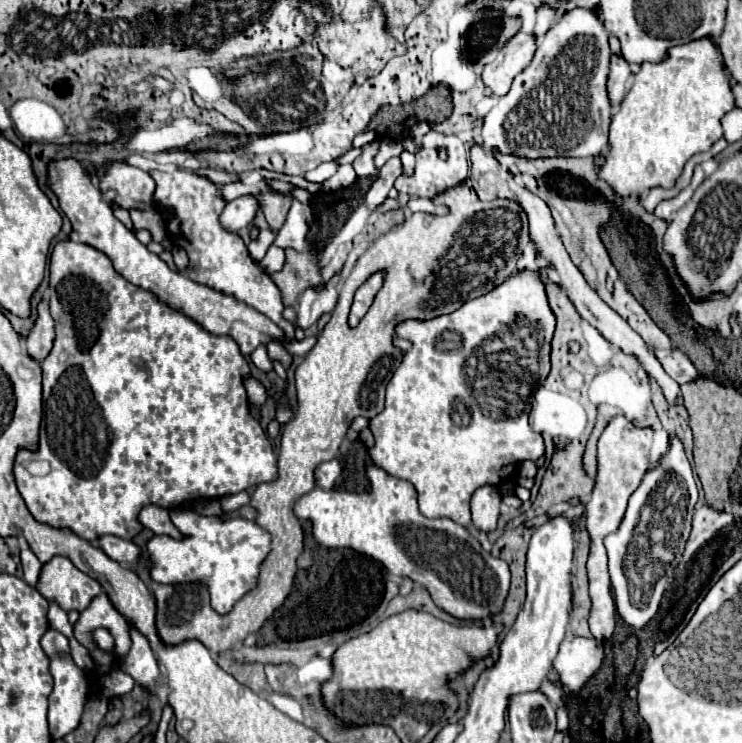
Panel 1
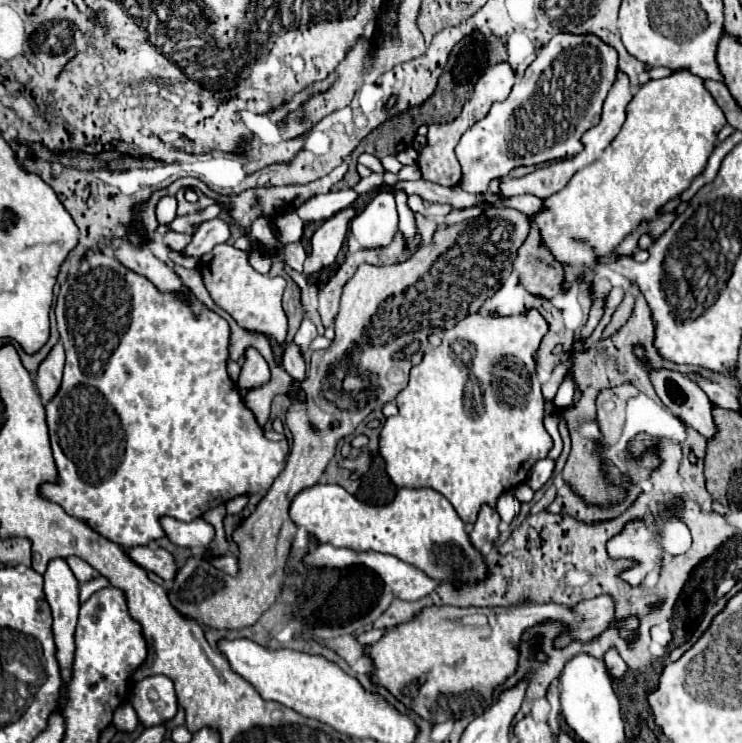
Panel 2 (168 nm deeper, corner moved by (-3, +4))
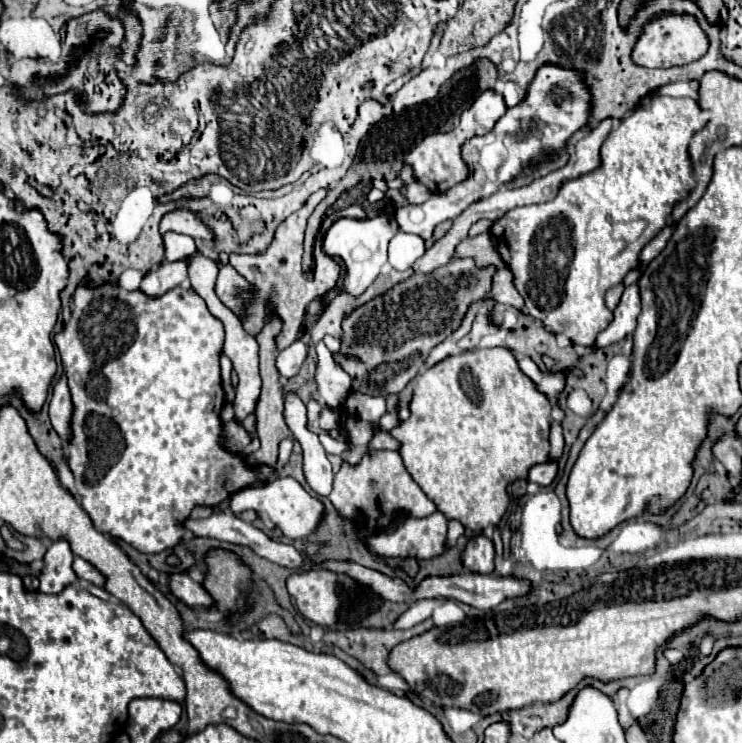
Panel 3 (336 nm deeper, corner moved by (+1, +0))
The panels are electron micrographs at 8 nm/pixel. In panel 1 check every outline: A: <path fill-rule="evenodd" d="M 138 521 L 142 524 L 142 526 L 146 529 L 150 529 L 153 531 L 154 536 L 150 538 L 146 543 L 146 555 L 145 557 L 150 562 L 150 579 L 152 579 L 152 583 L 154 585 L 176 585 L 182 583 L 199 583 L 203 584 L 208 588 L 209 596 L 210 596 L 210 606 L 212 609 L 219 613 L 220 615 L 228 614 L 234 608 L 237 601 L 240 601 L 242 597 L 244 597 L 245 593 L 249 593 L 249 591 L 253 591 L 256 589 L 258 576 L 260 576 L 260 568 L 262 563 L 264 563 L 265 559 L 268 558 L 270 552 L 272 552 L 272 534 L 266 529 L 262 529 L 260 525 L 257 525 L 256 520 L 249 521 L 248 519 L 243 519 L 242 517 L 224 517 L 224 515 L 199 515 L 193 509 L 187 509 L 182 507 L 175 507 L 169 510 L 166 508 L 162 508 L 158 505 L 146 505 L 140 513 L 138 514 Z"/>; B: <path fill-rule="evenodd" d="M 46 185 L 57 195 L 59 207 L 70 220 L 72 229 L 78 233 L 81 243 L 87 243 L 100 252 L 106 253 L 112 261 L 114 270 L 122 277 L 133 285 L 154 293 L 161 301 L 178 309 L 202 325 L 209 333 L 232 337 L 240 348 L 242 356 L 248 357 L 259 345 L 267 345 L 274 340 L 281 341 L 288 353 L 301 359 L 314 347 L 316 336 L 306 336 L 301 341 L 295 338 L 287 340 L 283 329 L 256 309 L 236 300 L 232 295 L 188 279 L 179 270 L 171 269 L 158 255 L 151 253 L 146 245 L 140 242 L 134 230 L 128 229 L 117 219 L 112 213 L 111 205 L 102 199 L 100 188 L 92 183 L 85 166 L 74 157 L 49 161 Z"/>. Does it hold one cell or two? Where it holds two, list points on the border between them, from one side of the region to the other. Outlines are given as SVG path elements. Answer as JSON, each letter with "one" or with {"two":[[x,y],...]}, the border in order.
{"A":{"two":[[169,510],[169,518],[181,536],[176,538],[168,534],[154,534]]},"B":"one"}

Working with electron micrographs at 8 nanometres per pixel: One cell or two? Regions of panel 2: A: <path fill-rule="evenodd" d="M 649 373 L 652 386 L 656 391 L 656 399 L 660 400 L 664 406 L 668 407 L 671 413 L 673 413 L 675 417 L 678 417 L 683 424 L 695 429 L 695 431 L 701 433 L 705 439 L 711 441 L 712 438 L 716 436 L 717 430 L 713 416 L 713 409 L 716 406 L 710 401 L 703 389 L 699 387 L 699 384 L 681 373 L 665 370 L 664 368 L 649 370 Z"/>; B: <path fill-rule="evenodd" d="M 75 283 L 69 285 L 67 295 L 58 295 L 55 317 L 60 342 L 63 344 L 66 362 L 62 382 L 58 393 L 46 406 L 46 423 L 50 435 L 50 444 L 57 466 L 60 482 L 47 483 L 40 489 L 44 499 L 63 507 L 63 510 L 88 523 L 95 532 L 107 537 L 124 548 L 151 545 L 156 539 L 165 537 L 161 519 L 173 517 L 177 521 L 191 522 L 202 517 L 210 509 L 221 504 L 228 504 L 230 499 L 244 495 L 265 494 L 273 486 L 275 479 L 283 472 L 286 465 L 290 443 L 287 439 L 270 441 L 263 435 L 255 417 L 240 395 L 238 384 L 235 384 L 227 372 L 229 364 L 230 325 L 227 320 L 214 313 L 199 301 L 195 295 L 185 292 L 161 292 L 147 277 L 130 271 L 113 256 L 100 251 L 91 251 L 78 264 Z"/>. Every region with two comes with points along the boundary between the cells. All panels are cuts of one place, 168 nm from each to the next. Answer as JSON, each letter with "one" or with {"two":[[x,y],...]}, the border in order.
{"A":"one","B":"one"}

